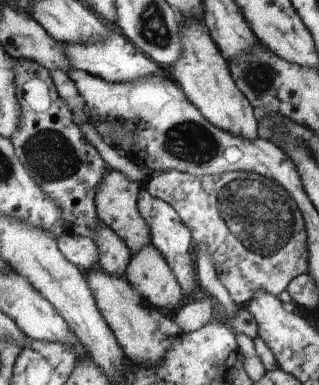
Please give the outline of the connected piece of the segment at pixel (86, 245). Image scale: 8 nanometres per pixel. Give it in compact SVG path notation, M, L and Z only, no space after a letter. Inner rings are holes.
M64 232L58 238L59 248L72 264L77 265L85 273L99 268L99 254L94 240L72 232Z

